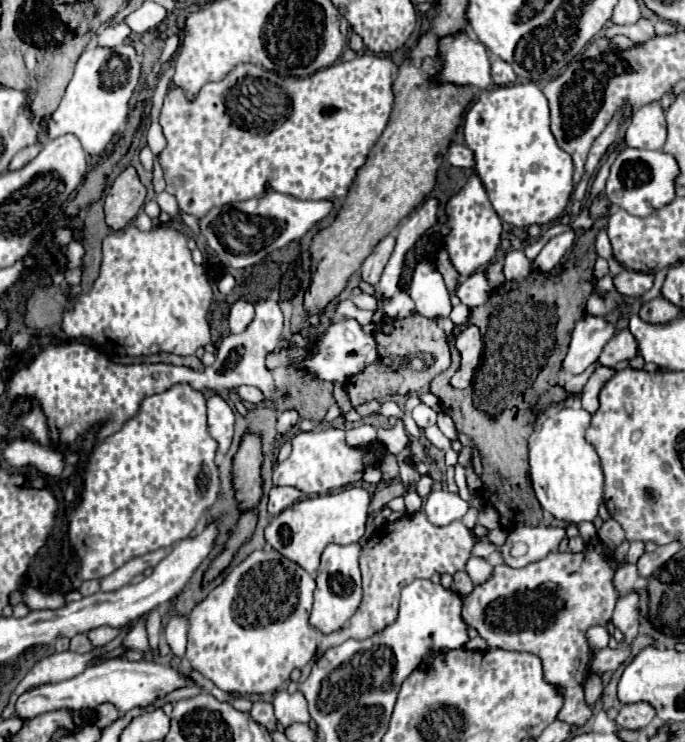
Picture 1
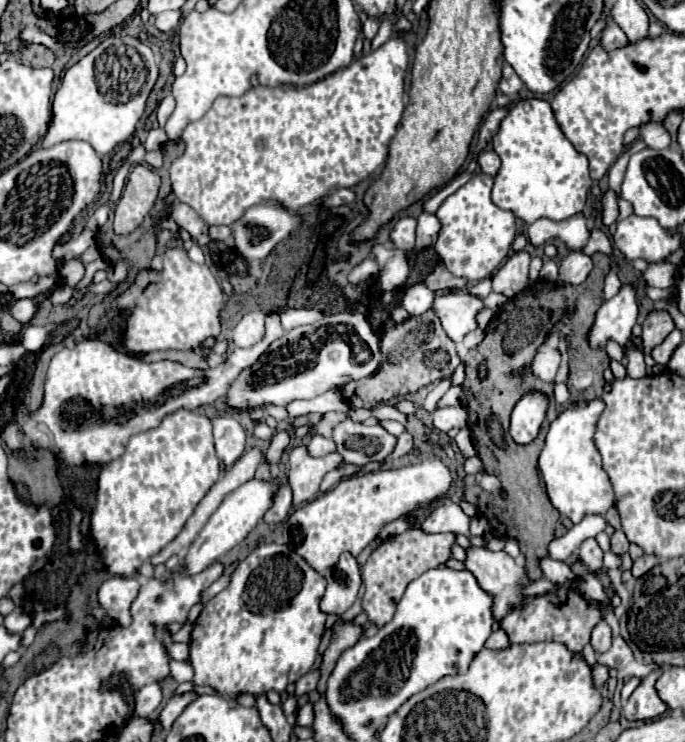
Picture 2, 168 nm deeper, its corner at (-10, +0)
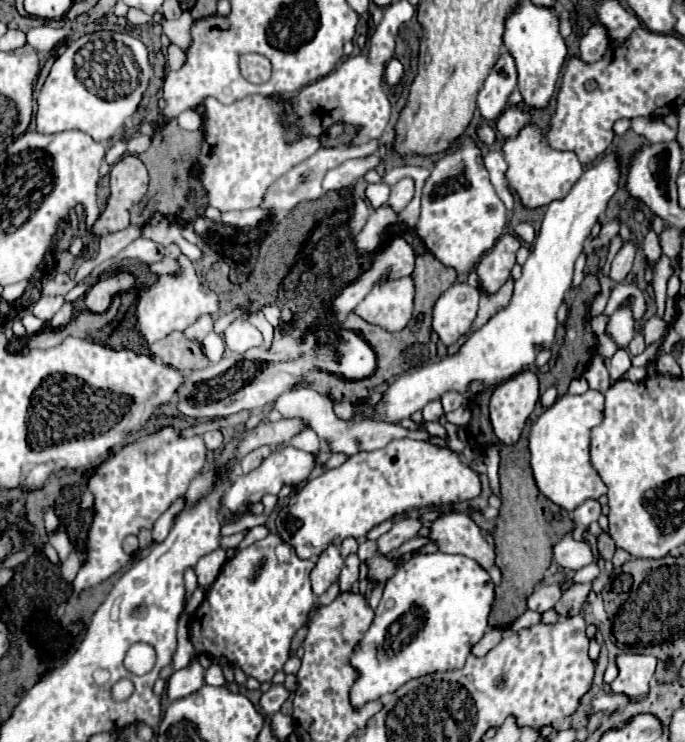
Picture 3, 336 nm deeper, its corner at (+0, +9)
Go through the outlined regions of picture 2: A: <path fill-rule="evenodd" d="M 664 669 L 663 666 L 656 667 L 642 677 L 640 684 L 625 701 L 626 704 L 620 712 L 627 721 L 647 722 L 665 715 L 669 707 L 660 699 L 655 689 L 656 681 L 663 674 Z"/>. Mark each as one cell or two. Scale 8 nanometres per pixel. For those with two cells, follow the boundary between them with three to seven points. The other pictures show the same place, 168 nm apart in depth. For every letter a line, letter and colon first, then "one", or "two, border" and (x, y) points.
A: one

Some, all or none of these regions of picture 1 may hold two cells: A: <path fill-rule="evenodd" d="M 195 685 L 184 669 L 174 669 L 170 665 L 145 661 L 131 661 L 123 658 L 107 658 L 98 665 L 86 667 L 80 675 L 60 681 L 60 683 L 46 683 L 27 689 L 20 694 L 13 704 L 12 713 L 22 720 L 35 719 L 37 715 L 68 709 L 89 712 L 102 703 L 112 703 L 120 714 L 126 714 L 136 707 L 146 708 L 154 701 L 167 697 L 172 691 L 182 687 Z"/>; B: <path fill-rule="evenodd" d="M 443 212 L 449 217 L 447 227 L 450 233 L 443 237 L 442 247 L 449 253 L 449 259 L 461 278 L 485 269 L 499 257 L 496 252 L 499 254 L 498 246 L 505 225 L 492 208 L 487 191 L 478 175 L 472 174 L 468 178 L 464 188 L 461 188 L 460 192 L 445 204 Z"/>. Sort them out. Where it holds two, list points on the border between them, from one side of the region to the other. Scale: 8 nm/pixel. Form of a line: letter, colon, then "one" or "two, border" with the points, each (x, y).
A: one
B: one

